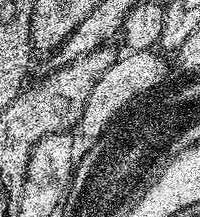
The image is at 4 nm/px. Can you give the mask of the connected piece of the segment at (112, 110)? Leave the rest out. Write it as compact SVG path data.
M150 49L145 51L126 50L125 55L118 54L114 58L111 69L95 81L95 89L91 89L91 97L87 97L87 105L83 105L81 119L77 122L76 130L88 141L97 141L101 134L109 127L109 122L124 109L128 103L136 101L140 95L153 91L167 78L167 71L161 68L161 63L166 59L164 54Z

